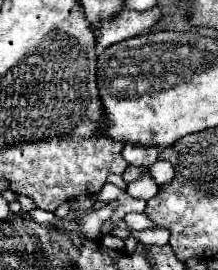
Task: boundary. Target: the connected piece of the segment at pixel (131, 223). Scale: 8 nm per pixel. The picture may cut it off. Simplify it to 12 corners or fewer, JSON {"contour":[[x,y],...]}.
{"contour":[[127,214],[125,224],[129,230],[153,228],[145,214]]}

